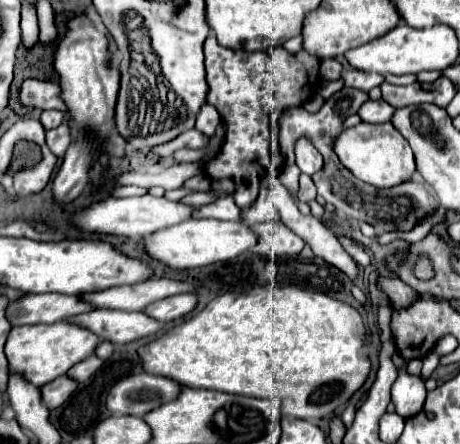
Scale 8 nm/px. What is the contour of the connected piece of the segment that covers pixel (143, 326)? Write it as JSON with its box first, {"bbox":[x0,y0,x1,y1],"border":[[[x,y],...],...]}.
{"bbox":[70,309,160,345],"border":[[[96,309],[96,313],[84,313],[84,317],[74,317],[70,323],[84,327],[114,345],[130,343],[160,331],[160,323],[142,311]]]}

